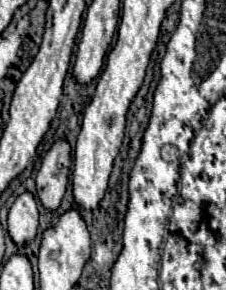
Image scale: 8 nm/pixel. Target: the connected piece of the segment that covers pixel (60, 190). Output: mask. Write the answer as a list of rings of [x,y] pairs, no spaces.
[[[66,141],[54,143],[46,153],[40,171],[36,173],[38,199],[46,213],[52,213],[60,207],[60,201],[66,193],[70,169],[70,145]]]

